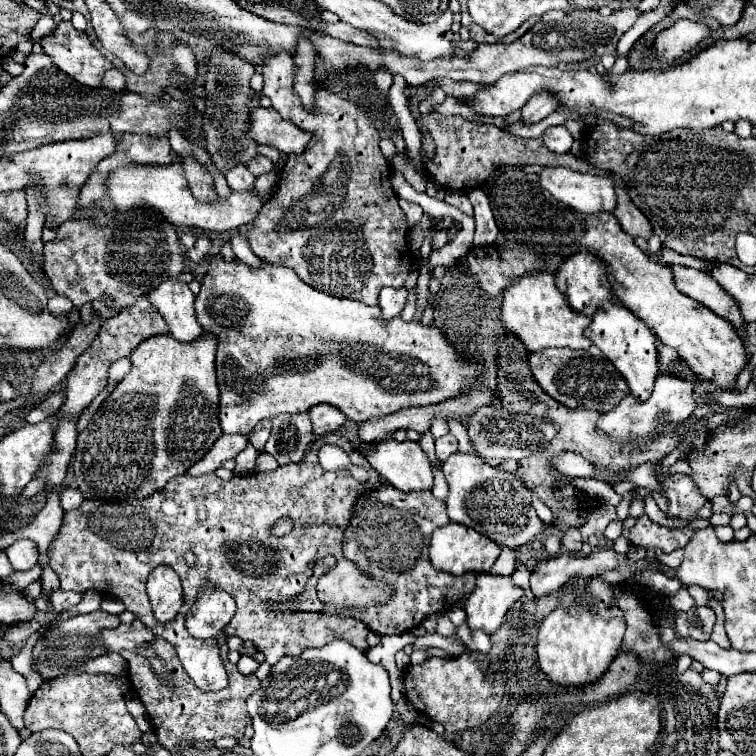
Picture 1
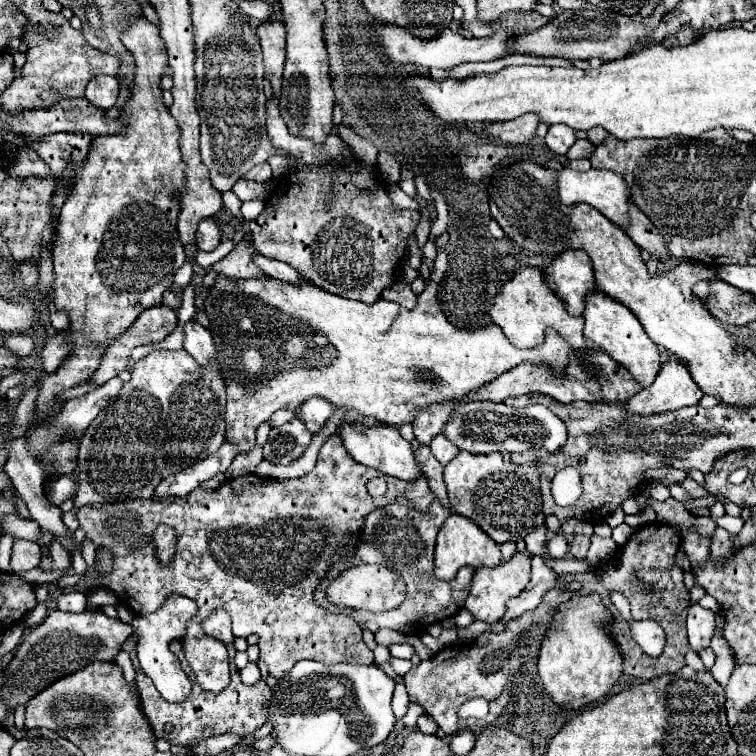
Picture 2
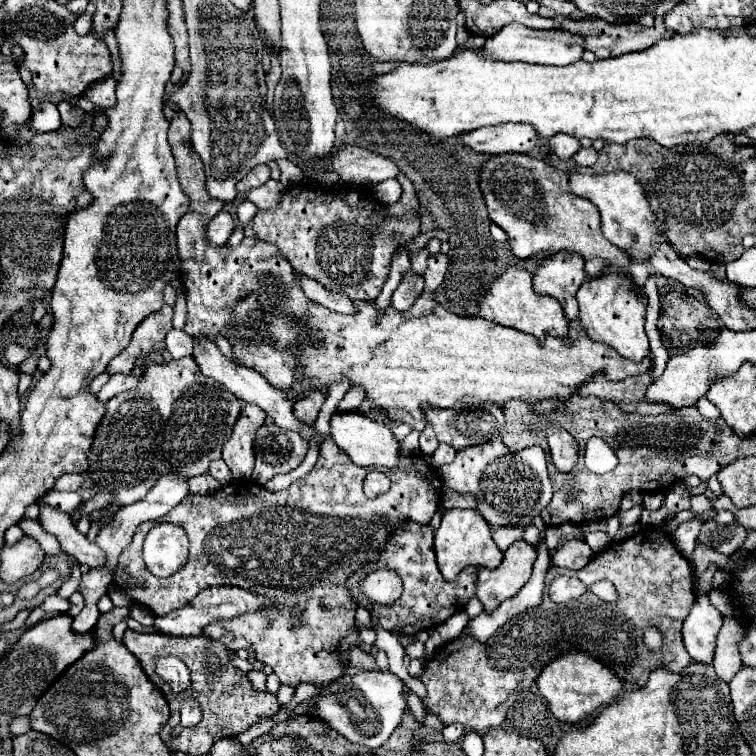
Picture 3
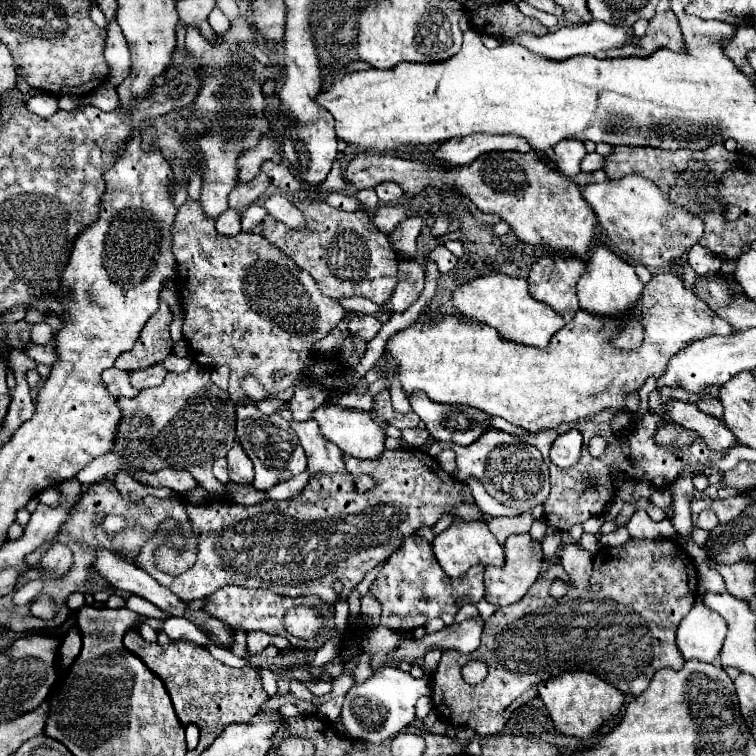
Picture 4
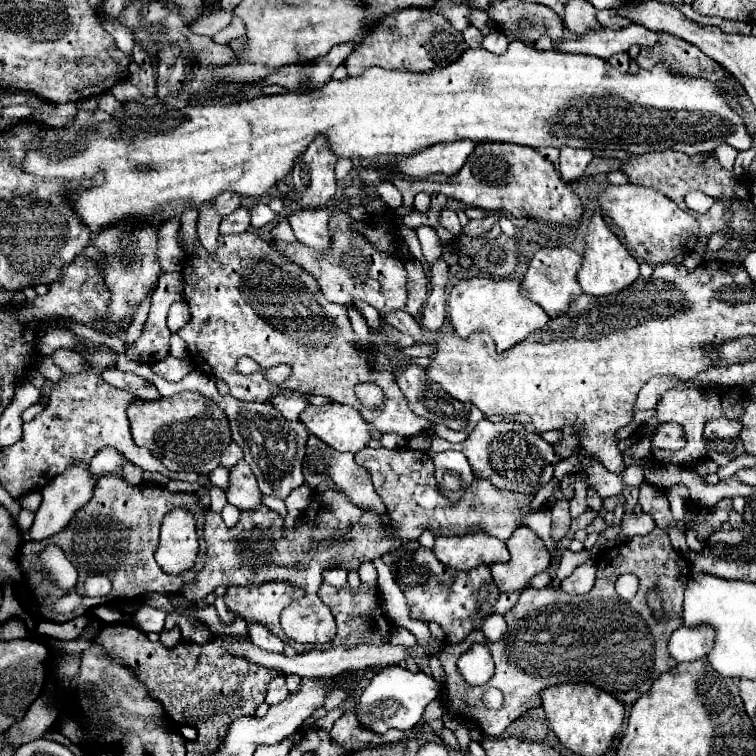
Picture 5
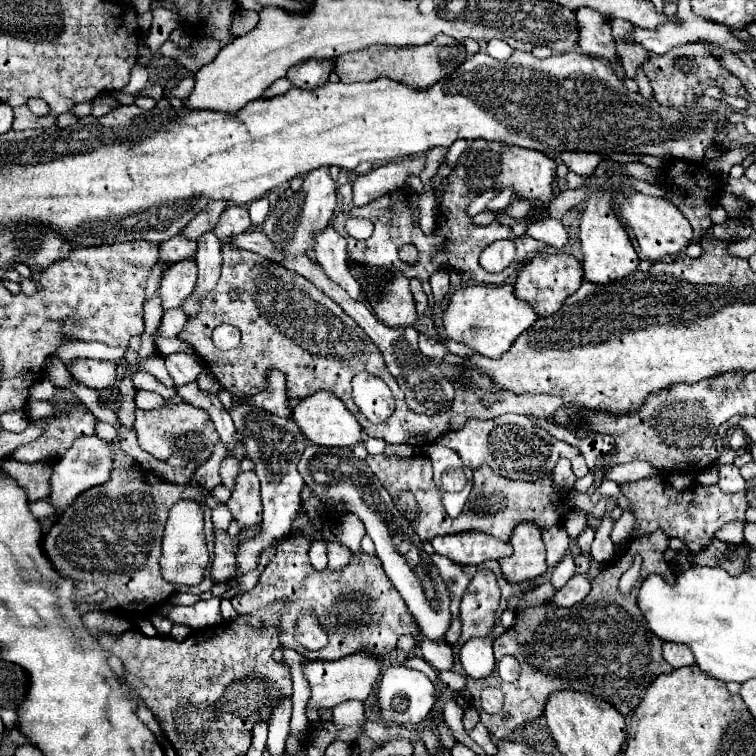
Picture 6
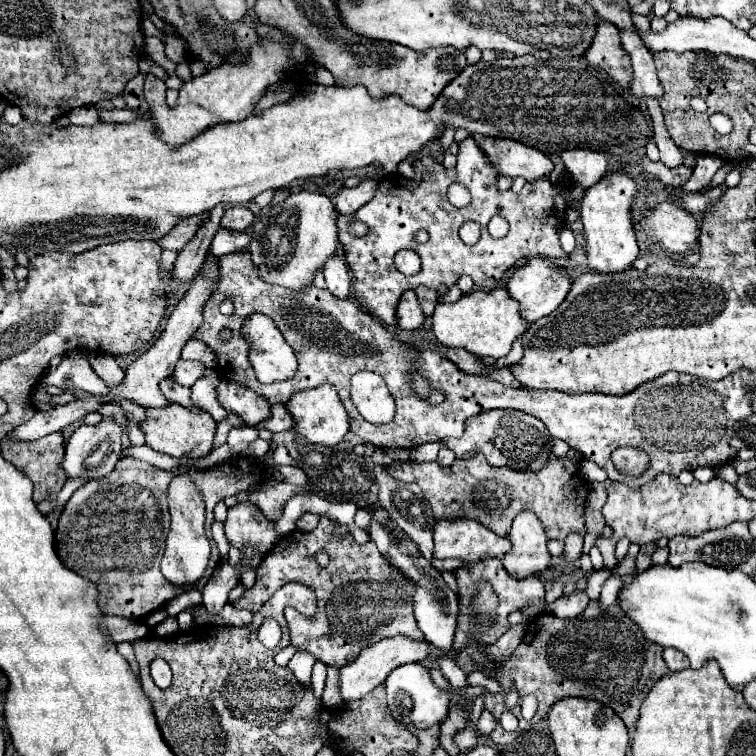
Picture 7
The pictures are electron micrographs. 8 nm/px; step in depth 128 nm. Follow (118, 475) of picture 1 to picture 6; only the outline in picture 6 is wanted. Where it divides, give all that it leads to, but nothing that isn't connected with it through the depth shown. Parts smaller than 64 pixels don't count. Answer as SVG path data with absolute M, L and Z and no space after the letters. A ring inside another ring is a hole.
M166 404L156 410L140 410L136 408L136 434L138 434L138 444L150 452L154 458L168 462L170 466L184 468L188 464L200 466L204 464L216 442L220 440L210 416L190 404ZM220 504L218 508L212 510L212 522L214 522L214 530L228 530L230 522L232 522L232 514L228 512L228 508L224 504Z

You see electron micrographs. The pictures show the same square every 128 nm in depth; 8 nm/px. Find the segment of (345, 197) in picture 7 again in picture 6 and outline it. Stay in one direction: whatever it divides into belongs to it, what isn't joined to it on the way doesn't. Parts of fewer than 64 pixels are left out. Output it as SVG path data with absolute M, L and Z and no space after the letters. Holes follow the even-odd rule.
M412 158L412 160L400 160L400 162L388 162L364 176L360 176L352 184L352 200L354 206L366 206L368 202L404 186L408 180L408 174L420 176L424 168L424 158Z

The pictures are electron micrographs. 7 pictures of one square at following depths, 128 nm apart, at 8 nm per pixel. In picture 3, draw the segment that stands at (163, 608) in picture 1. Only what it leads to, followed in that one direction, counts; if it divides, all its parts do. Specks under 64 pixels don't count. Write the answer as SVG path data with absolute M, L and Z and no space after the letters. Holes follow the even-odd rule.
M212 586L204 592L200 592L188 606L174 610L166 616L156 616L154 626L162 632L162 634L174 634L174 636L200 636L204 632L204 628L212 622L218 620L232 620L236 616L248 614L248 612L256 612L256 610L264 610L264 608L272 608L274 602L270 602L266 596L260 594L252 594L248 590L242 590L238 586ZM176 656L158 658L156 674L162 680L166 680L174 692L184 692L190 686L190 672L188 672L186 664Z

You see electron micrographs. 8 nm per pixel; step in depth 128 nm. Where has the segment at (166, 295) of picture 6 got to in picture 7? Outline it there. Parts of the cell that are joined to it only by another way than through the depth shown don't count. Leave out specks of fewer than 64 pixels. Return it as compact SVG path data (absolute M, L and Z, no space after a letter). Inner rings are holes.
M216 206L212 208L208 220L196 230L194 238L182 248L182 252L178 252L176 264L174 264L174 280L178 282L190 282L194 278L194 274L200 270L200 266L204 264L206 256L208 256L208 248L212 242L214 232L220 228L220 218L224 214L224 206Z

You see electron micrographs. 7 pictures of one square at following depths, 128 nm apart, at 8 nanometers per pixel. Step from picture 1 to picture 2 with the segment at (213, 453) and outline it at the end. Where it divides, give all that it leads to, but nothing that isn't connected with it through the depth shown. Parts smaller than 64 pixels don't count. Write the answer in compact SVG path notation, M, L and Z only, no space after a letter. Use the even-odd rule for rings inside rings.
M224 442L218 450L218 454L202 460L202 462L196 462L194 466L186 468L184 472L178 472L178 474L172 474L168 476L168 480L162 480L158 486L156 486L156 492L152 498L156 500L162 500L162 498L184 498L188 496L200 482L216 476L218 472L226 472L230 462L236 458L236 448L234 444L228 444Z

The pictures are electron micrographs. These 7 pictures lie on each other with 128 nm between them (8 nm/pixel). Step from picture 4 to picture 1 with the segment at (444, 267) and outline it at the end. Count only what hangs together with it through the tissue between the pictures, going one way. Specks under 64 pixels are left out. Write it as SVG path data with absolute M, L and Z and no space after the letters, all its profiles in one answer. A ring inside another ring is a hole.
M216 256L210 262L208 274L202 278L202 288L200 288L200 294L196 296L196 318L210 334L216 334L216 340L218 340L216 372L220 374L218 376L220 396L222 396L222 400L220 400L220 424L222 424L224 434L250 434L256 428L256 424L264 418L276 418L282 412L288 412L288 414L308 412L314 404L322 404L322 402L336 406L350 420L356 420L356 422L376 420L376 418L394 414L394 412L408 408L408 406L428 406L428 404L436 404L436 402L442 402L448 398L454 398L460 390L464 390L464 384L472 386L486 372L484 364L476 362L474 358L466 356L464 352L460 352L452 344L448 344L444 334L434 324L424 326L422 322L404 322L402 318L384 320L380 306L368 306L368 304L358 302L358 300L328 296L328 294L318 292L316 288L308 286L306 282L302 282L292 268L274 266L274 264L264 264L264 268L252 268L244 262L238 262L238 260L224 262L220 256Z

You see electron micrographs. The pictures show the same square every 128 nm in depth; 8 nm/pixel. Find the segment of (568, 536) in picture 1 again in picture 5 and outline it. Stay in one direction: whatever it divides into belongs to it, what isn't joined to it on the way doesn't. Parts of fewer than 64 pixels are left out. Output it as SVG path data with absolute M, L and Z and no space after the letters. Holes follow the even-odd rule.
M586 560L566 580L562 580L560 588L566 594L586 594L594 588L594 578L596 578L596 564L594 560Z

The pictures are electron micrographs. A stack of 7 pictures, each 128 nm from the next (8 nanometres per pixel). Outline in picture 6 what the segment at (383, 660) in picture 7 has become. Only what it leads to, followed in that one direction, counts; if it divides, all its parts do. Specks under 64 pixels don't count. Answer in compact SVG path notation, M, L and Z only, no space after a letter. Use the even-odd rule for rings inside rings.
M364 648L360 652L354 652L352 656L346 656L346 658L340 658L336 662L322 662L322 660L316 660L316 662L308 662L304 666L304 674L308 676L308 682L310 682L310 688L312 688L312 698L308 702L308 708L334 708L336 704L340 702L346 702L346 700L366 700L374 686L378 684L378 678L382 676L382 656L374 654L374 652L364 652Z

